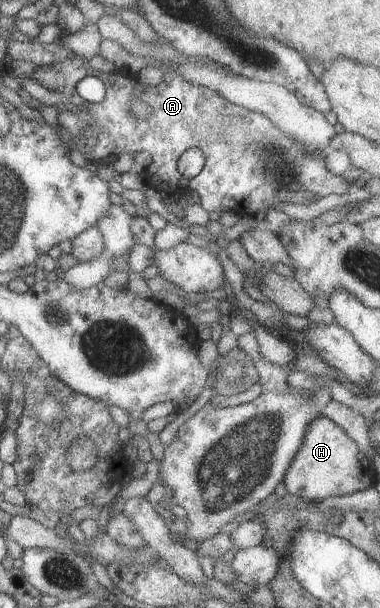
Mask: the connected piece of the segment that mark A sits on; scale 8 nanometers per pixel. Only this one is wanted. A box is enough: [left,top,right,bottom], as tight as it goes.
[32,54,351,217]

